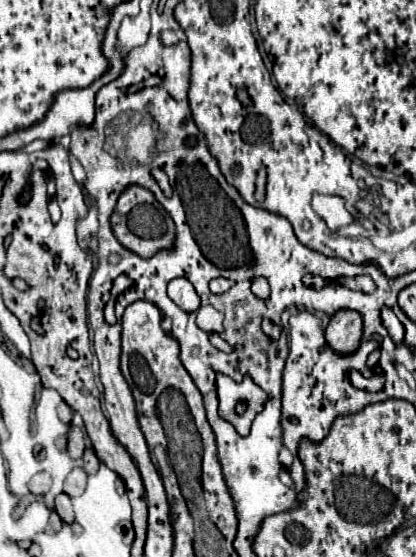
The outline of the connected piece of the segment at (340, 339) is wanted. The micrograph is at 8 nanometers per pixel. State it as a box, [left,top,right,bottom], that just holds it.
[325,310,363,354]

